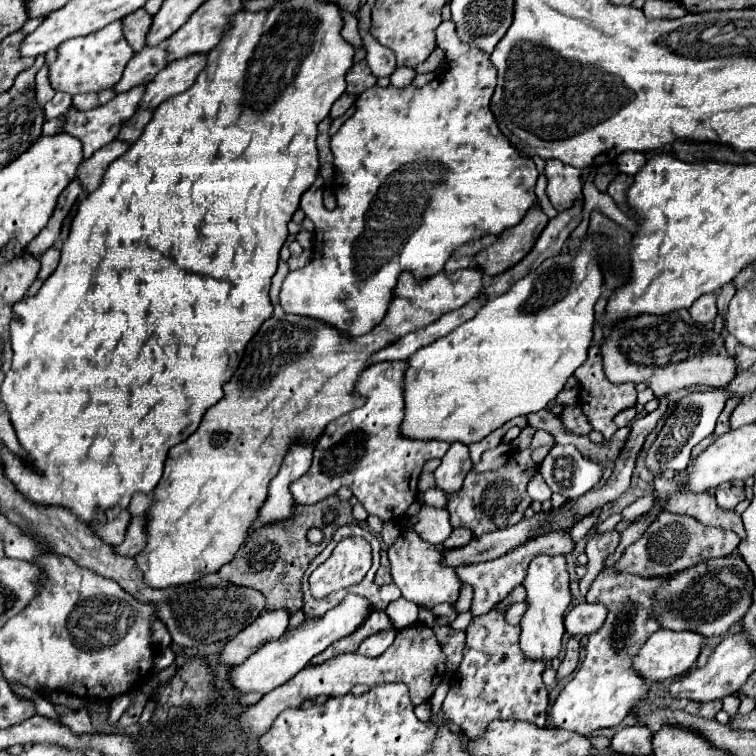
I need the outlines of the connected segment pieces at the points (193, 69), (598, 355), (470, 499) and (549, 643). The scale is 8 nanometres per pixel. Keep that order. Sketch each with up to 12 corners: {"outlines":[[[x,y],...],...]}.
{"outlines":[[[206,54],[168,64],[146,90],[138,108],[156,110],[188,90]],[[600,344],[576,368],[580,406],[606,440],[618,430],[612,418],[636,404],[636,384],[612,384]],[[538,430],[502,468],[470,470],[448,502],[452,528],[482,536],[494,520],[522,520],[538,474],[530,452],[548,444]],[[536,556],[522,582],[520,648],[552,660],[570,604],[566,558]]]}

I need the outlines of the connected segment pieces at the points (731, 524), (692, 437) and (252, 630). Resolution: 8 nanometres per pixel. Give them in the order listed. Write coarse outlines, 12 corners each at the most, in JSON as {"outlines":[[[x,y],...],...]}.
{"outlines":[[[710,492],[668,496],[666,512],[694,516],[744,538],[742,518]],[[728,390],[680,398],[646,450],[660,476],[686,470],[692,448],[710,436]],[[288,608],[262,612],[218,660],[242,664],[288,628]]]}

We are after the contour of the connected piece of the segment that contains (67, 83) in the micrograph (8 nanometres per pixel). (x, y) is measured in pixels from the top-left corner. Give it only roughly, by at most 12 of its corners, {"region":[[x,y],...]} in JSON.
{"region":[[122,22],[62,42],[50,86],[72,96],[112,88],[132,46]]}

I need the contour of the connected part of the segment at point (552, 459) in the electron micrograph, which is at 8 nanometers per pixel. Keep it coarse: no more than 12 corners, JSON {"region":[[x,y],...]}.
{"region":[[556,444],[542,462],[552,492],[580,498],[604,464]]}

